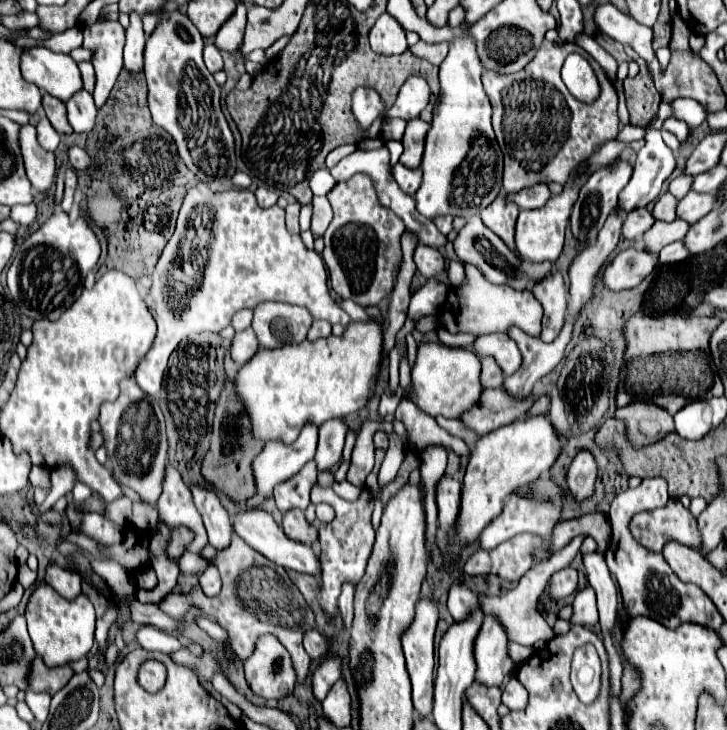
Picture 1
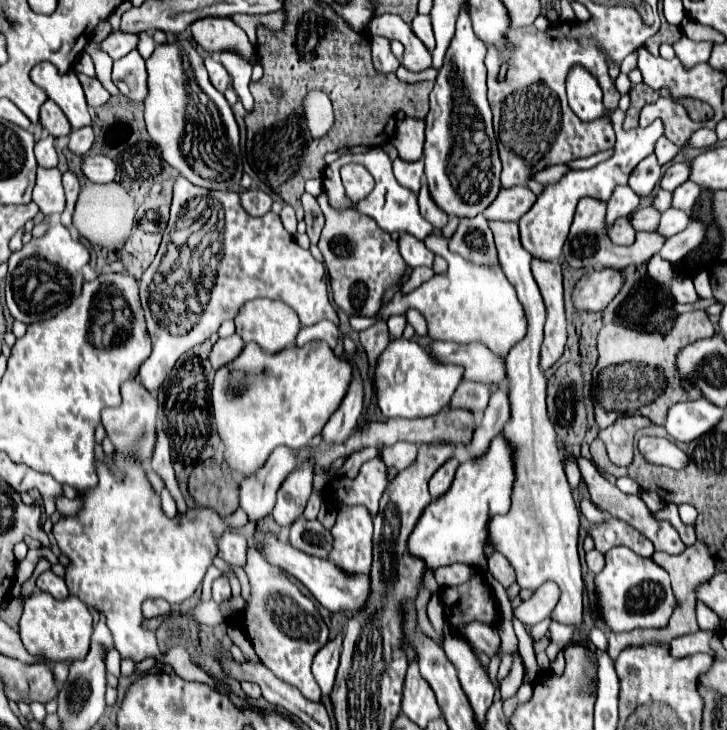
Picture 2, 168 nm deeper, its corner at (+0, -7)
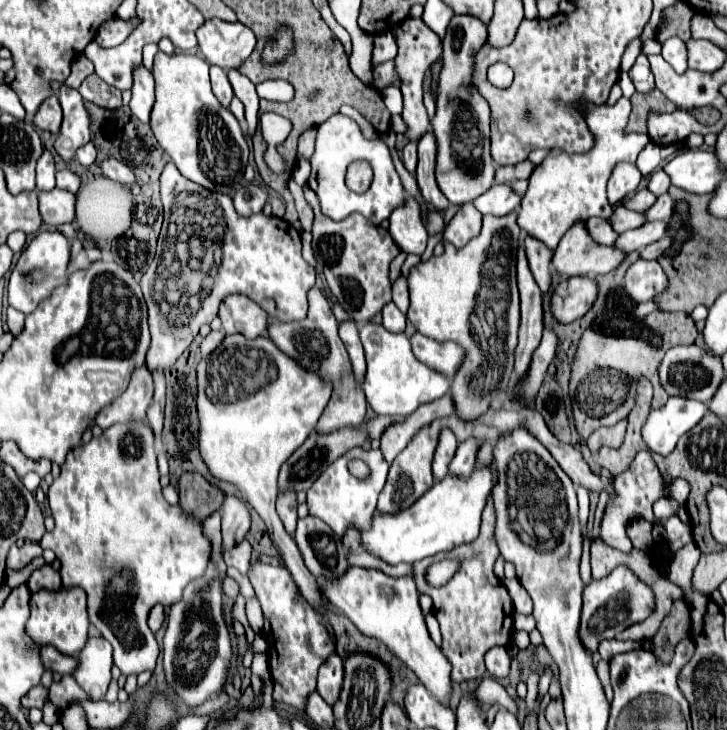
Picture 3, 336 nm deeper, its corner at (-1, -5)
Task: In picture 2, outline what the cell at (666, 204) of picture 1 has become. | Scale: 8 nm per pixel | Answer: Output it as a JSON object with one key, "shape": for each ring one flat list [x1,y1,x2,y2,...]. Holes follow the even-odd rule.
{"shape":[[649,206,649,208,641,208,635,212,635,216,631,216,631,224,635,224,637,232,655,232,655,228,659,226,661,214,657,208]]}

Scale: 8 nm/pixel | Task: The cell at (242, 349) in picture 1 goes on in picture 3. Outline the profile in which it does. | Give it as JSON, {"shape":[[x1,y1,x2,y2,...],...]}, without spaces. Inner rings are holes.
{"shape":[[210,332,210,334,202,340,202,344,200,344,202,354,208,356,212,350,216,350,216,346,220,344,220,338,224,338,224,332]]}

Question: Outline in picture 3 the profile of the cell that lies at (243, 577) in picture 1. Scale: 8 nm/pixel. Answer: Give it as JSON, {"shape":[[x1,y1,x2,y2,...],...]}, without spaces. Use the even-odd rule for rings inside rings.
{"shape":[[256,562,252,564,252,572,248,572,248,578,256,588,258,600,264,602,264,618,268,620,270,636,274,640,274,644,268,644,270,672,274,680,274,700,304,710,306,698,316,690,316,674,320,664,336,650,334,636,330,634,328,638,328,630,322,624,322,616,316,614,316,610,312,610,308,602,304,602,296,584,292,582,290,572,284,566]]}

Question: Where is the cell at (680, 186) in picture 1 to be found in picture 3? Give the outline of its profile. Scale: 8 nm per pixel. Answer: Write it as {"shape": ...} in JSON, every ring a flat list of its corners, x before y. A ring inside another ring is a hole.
{"shape":[[646,188,634,192,628,200,622,200,622,206,626,206,628,210,634,210,634,212,644,212,648,210,648,206,652,206,652,202,656,202,656,196,654,194,648,194]]}

